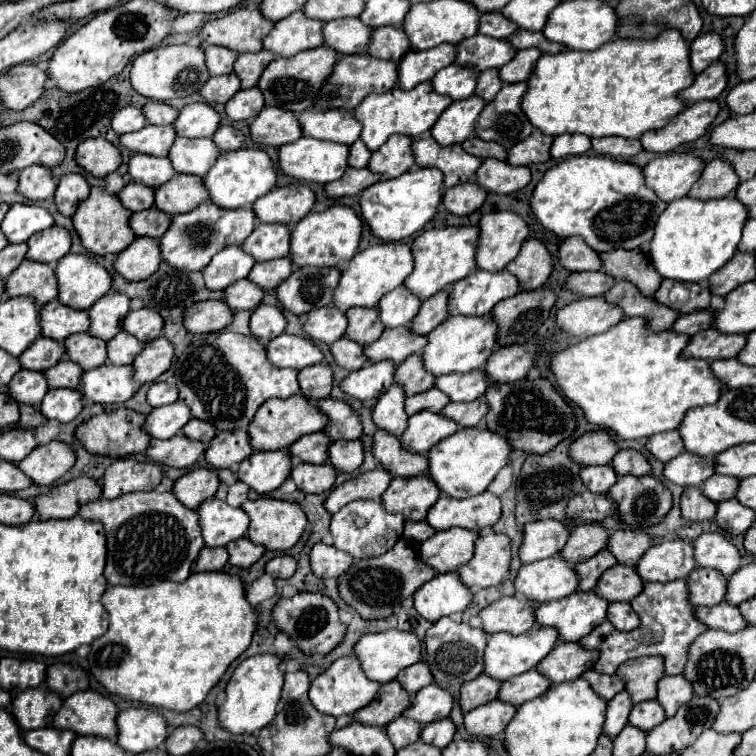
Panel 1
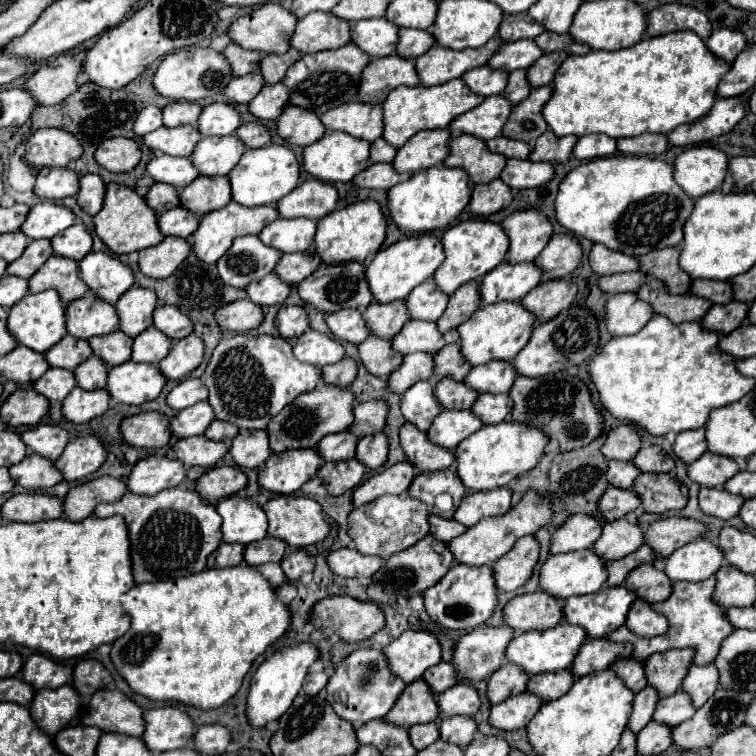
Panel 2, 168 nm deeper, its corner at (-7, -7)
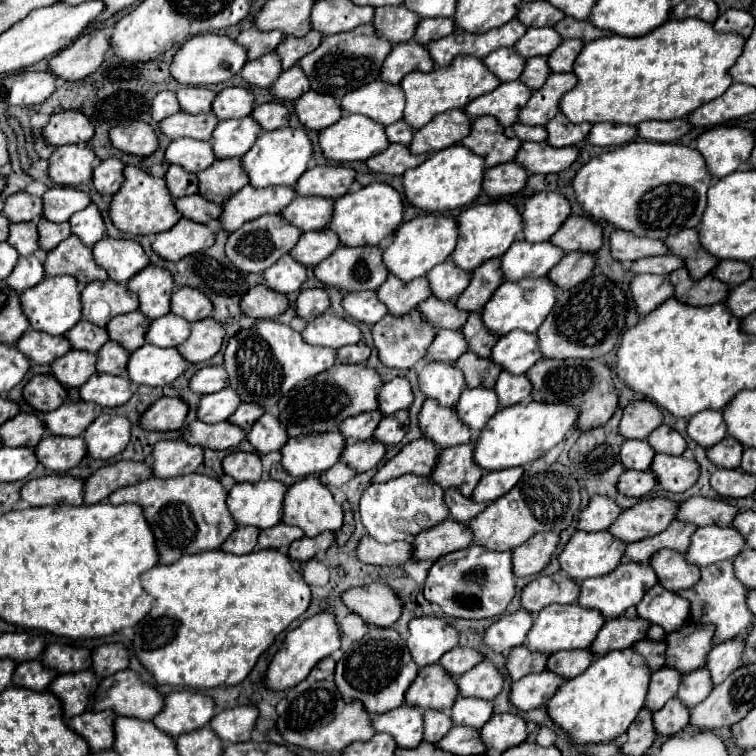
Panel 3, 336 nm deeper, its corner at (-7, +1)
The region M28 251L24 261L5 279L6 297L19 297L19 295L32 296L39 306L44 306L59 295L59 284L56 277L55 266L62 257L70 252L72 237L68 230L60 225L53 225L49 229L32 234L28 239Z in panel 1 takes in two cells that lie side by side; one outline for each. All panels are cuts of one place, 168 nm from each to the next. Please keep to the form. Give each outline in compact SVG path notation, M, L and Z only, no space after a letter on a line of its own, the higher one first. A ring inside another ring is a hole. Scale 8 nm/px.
M54 224L49 229L32 234L27 243L26 259L57 266L58 261L70 252L72 237L64 227Z
M24 258L22 264L5 279L6 297L32 296L44 306L59 295L55 266Z

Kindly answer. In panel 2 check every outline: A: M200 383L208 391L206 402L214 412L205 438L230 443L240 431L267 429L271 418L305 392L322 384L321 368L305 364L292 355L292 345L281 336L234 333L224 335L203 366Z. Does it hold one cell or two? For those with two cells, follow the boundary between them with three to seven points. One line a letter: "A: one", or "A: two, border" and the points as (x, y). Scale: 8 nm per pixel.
A: two, border (214, 419), (230, 422), (239, 431)

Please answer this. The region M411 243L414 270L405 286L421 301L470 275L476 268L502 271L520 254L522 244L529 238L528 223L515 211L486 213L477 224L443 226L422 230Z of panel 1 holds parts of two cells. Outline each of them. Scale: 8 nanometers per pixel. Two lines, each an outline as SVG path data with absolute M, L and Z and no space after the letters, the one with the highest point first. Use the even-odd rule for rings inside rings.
M494 211L486 213L478 222L480 228L479 248L476 252L478 269L502 271L520 254L522 244L529 238L528 223L515 211Z
M479 224L443 226L422 230L411 243L414 270L406 278L405 286L421 301L435 296L439 291L467 277L477 268L476 252L479 248Z

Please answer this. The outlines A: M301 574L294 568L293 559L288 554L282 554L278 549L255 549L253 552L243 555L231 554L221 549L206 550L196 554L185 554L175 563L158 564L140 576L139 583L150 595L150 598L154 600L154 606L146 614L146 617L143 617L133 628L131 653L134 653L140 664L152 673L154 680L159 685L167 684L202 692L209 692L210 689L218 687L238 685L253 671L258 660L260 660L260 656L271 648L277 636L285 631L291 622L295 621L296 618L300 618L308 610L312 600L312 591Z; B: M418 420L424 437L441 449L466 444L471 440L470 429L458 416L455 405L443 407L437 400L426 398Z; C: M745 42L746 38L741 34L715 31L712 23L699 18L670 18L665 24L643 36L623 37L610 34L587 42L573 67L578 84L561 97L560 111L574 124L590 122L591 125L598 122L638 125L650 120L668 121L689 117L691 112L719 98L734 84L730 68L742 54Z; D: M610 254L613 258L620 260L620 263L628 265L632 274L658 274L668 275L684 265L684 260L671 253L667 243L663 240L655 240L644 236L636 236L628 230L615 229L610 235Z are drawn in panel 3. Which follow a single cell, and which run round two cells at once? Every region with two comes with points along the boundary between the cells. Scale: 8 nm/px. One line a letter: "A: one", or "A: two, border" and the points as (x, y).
A: one
B: one
C: one
D: two, border (669, 252), (640, 257), (628, 265)

